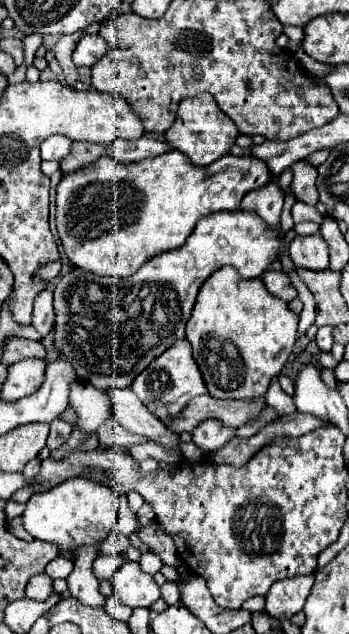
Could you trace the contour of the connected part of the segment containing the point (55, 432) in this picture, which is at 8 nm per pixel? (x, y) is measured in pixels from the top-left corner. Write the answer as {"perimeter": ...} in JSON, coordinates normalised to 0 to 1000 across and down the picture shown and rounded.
{"perimeter":[[[152,662],[146,666],[146,681],[140,681],[140,694],[135,694],[135,703],[140,710],[163,710],[169,703],[181,703],[192,697],[192,691],[203,688],[203,678],[209,672],[186,662]]]}

